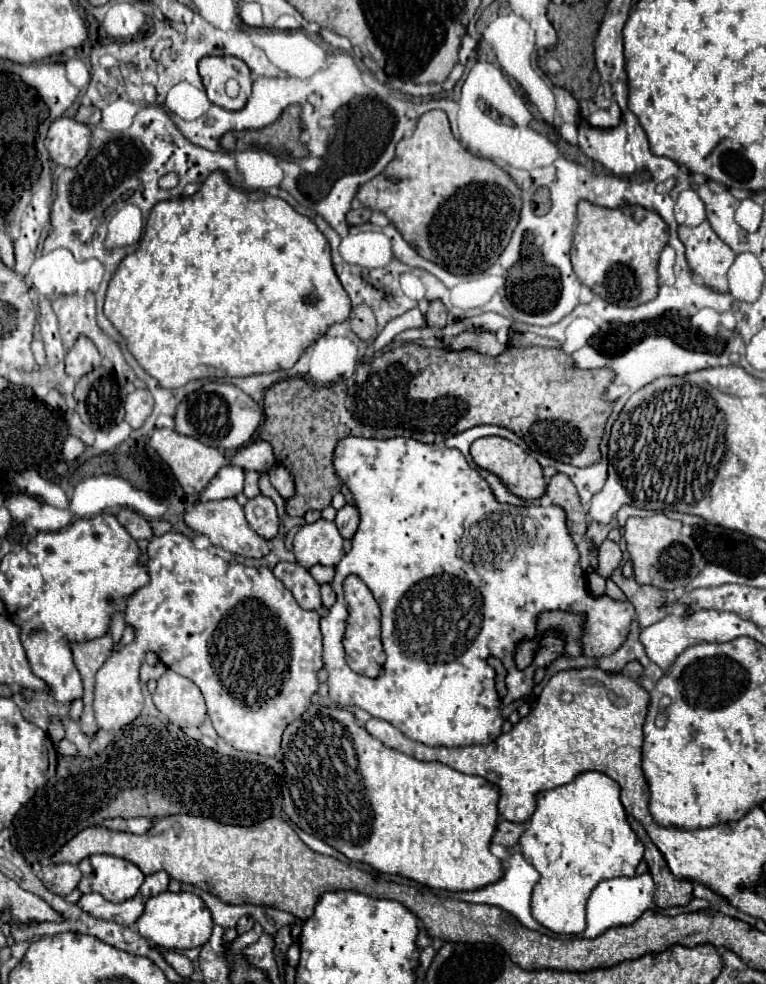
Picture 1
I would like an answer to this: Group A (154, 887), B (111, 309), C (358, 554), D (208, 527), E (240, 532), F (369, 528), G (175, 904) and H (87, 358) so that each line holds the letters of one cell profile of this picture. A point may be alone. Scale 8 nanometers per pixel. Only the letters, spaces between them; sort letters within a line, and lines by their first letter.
A
B
C F
D E
G
H

